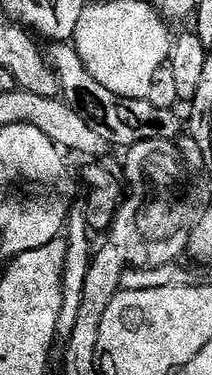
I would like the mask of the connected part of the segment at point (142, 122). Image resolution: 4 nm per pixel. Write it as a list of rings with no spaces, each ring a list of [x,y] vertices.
[[[52,44],[46,50],[46,57],[52,70],[58,76],[58,84],[60,85],[60,94],[64,102],[74,110],[93,129],[94,132],[102,136],[104,141],[108,142],[109,147],[127,148],[134,144],[142,144],[142,140],[150,140],[151,142],[176,142],[181,137],[180,118],[176,115],[175,109],[167,110],[166,108],[154,108],[154,104],[150,104],[147,98],[119,98],[114,92],[110,92],[110,88],[102,88],[102,84],[98,84],[98,80],[94,80],[94,76],[90,76],[90,72],[86,68],[86,64],[82,60],[82,56],[72,44]]]

